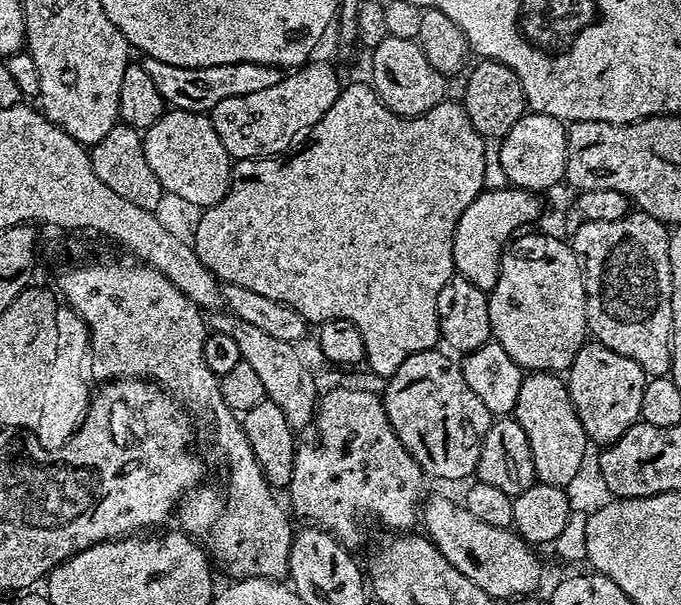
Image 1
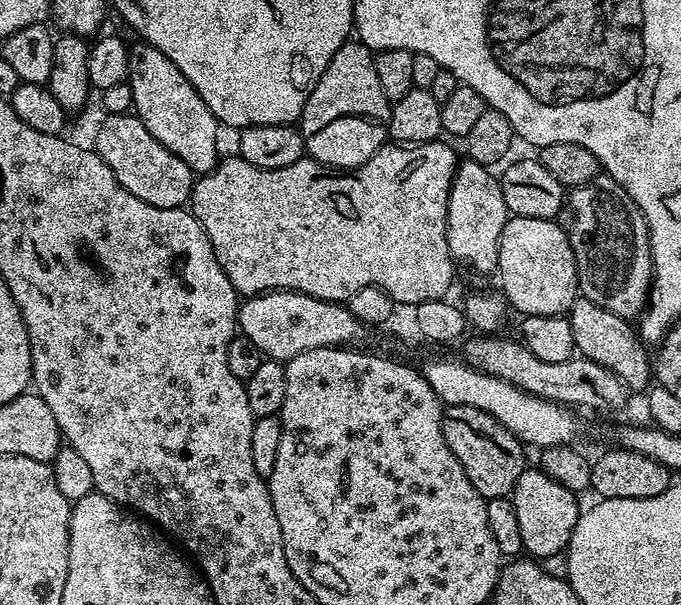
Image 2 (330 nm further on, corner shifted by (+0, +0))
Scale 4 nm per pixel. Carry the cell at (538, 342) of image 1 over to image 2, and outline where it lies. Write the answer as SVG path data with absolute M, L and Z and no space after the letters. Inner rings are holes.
M512 216L506 222L500 239L498 262L496 272L500 276L500 288L505 301L513 309L525 316L563 316L578 298L578 285L576 282L576 255L572 249L569 233L556 225L555 219L526 218L525 216Z

